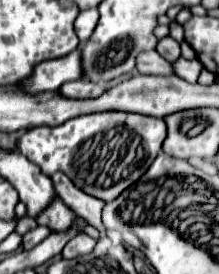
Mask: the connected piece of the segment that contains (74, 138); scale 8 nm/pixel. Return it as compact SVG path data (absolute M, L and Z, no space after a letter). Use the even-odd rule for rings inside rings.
M102 111L74 117L58 127L28 129L16 141L16 151L36 163L44 175L60 171L68 175L78 189L108 203L146 173L162 151L164 139L164 119L126 111Z

